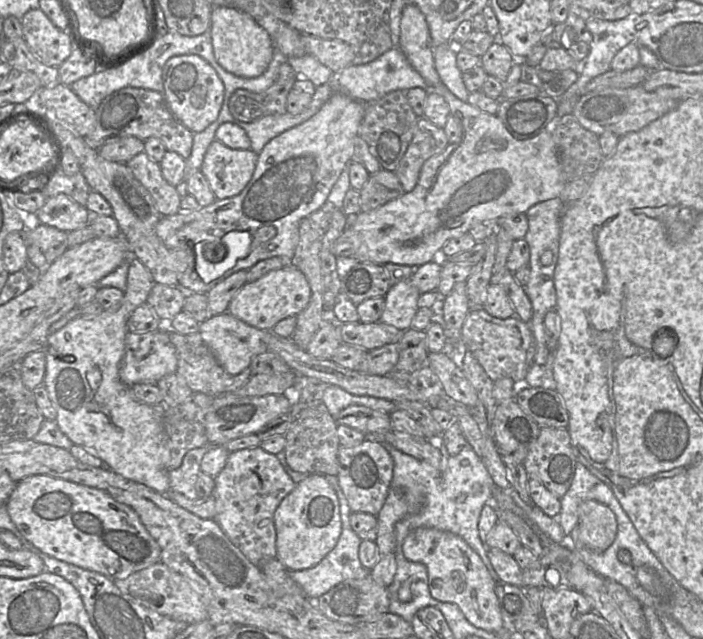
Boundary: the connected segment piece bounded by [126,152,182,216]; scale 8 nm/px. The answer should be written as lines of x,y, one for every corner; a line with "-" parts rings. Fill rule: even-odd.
142,152
129,160
126,166
148,190
161,216
171,216
180,211
182,197
176,187
166,181
159,163

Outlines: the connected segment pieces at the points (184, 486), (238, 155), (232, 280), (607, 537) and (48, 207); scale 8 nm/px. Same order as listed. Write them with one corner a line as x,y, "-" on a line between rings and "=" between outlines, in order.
206,444
201,448
190,450
181,465
169,473
170,490
181,493
190,499
200,499
195,491
195,483
201,472
200,463
203,456
211,449
225,445
=
218,140
208,147
200,171
209,181
216,199
230,198
238,195
249,183
258,160
258,153
252,149
233,149
=
245,270
237,271
207,292
210,314
227,313
231,300
248,283
248,277
249,273
=
593,500
581,502
579,513
579,542
597,552
607,550
615,540
617,521
606,505
=
65,194
46,199
44,206
35,214
37,222
70,232
90,223
92,214

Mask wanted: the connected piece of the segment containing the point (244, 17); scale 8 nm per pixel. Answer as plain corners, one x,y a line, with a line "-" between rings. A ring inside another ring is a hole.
215,6
211,12
208,33
217,63
239,77
251,78
261,75
268,68
276,52
269,33
249,14
236,8

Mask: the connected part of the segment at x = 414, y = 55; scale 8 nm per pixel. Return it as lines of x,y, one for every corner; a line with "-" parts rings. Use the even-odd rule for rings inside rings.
410,4
403,9
399,30
399,48
411,66
424,78
430,91
444,97
449,105
450,115
461,120
463,137
460,142
449,143
442,153
425,161
418,183
412,191
403,193
375,210
361,211
348,228
352,229
352,242
358,261
418,267
439,258
440,251
447,241
468,233
476,224
512,214
526,213
537,203
560,197
567,183
563,179
554,136
548,129
532,138
516,138
499,117
460,100
442,83
435,68
434,47
429,27
419,7

